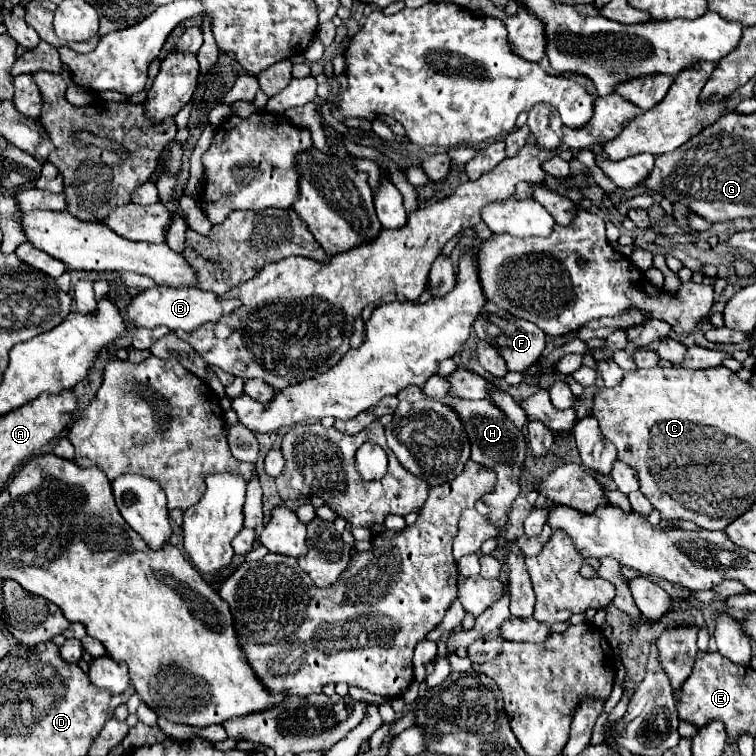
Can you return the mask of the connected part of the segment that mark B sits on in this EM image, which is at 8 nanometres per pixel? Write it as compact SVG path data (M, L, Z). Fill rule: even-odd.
M159 286L159 288L149 288L149 290L137 294L131 300L127 314L135 326L145 326L145 328L167 326L169 330L195 330L195 326L201 326L203 322L229 314L231 310L239 308L239 304L241 304L239 300L221 300L215 292L207 292L207 290L199 290L199 288Z

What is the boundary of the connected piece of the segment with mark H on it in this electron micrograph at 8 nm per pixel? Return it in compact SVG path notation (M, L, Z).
M433 374L425 384L423 384L423 394L425 398L443 402L445 406L449 406L459 420L463 422L463 430L469 438L471 444L471 460L485 466L487 470L493 470L497 474L497 482L493 486L493 490L489 494L483 496L483 502L491 508L491 512L487 514L487 520L499 530L499 534L503 534L507 530L507 520L509 520L509 512L513 508L515 498L521 494L521 486L519 486L519 476L521 476L521 468L525 464L527 458L527 442L525 442L525 432L521 428L517 428L503 412L501 408L491 400L491 398L481 398L481 400L467 400L467 398L459 398L459 396L451 396L451 386L447 376L439 376Z

